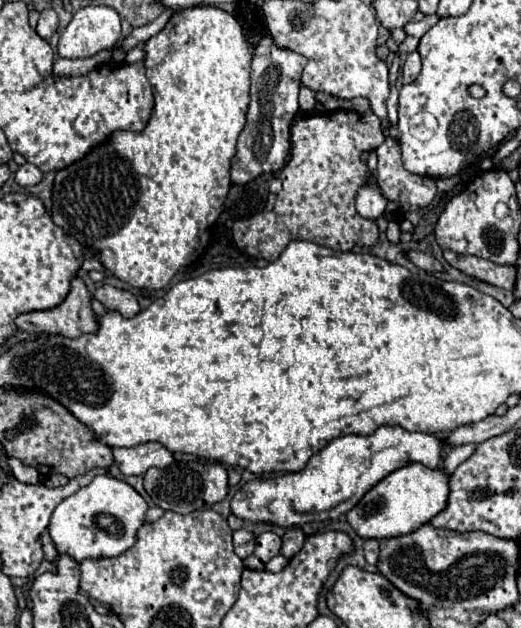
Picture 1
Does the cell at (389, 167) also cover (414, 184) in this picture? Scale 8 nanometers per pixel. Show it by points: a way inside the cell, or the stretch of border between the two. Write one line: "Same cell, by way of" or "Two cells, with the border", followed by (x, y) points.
Same cell, by way of (402, 176)

